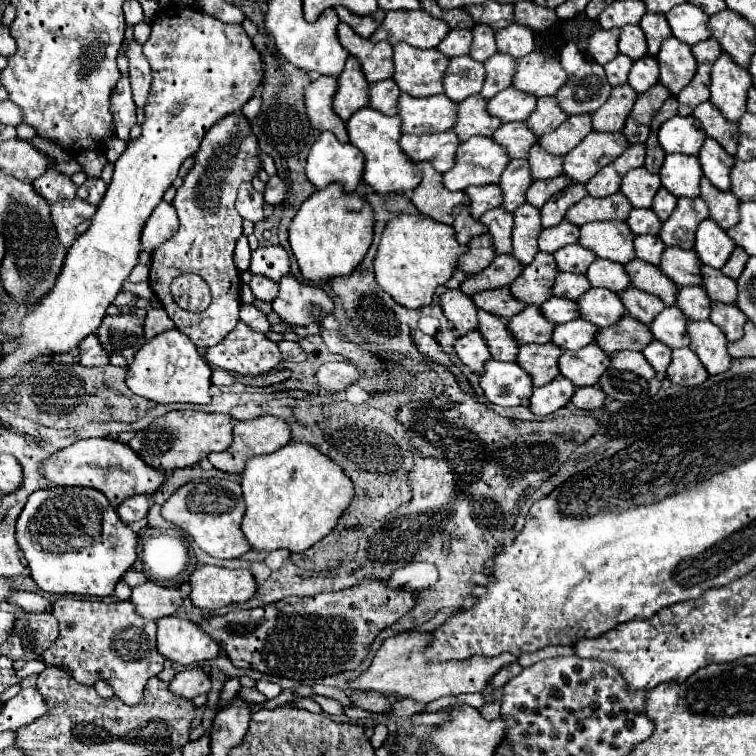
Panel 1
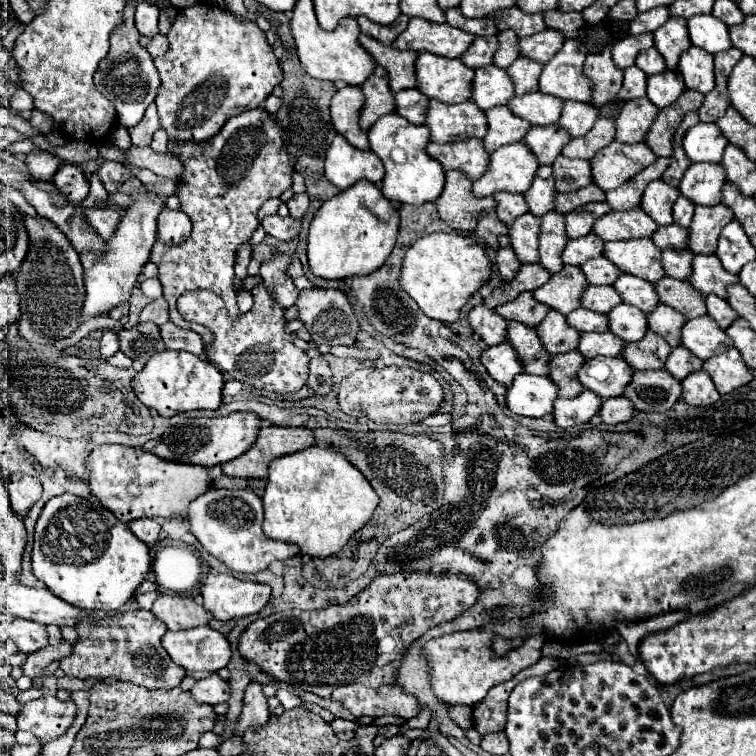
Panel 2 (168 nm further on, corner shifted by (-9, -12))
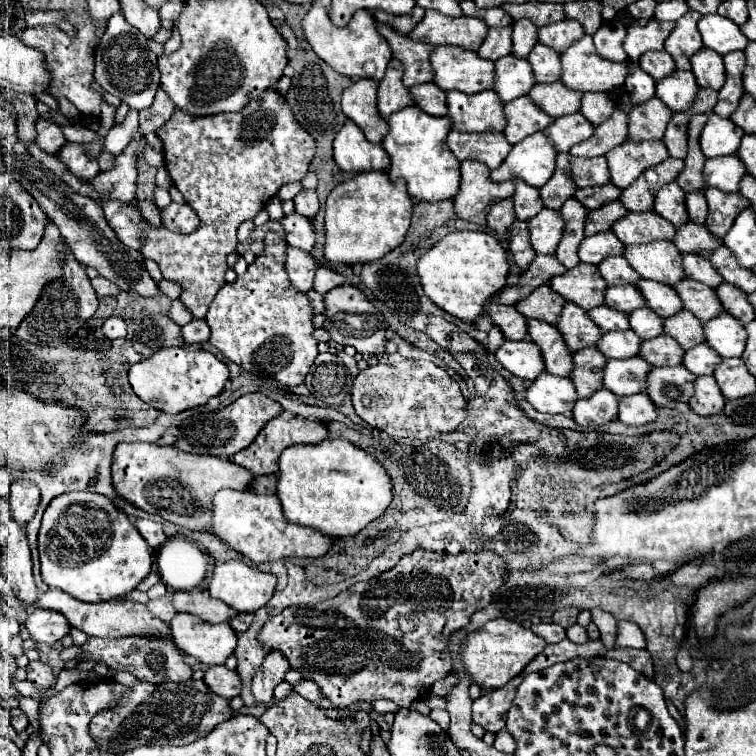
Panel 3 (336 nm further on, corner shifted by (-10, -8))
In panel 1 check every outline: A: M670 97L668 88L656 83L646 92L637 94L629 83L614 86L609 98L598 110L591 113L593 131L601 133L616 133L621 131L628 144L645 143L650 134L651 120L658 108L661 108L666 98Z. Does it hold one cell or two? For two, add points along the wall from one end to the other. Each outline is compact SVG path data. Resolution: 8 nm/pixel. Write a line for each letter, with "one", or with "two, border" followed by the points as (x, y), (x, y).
A: two, border (638, 95), (630, 107), (622, 128), (619, 130)

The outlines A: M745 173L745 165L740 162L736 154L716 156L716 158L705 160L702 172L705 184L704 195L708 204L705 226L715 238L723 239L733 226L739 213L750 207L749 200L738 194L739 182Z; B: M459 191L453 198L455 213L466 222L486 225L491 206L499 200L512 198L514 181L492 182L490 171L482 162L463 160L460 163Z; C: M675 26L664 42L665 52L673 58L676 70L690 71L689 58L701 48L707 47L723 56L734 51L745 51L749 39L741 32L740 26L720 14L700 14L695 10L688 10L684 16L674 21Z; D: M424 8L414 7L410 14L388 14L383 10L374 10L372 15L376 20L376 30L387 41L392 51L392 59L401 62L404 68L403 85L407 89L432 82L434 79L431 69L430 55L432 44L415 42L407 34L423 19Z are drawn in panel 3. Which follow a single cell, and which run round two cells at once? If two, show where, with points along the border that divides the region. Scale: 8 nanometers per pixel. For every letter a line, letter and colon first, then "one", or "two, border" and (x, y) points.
A: two, border (705, 188), (707, 186), (717, 187), (722, 191), (737, 193)
B: one
C: two, border (702, 15), (696, 22), (696, 27), (704, 46)
D: two, border (376, 23), (381, 21), (406, 35)

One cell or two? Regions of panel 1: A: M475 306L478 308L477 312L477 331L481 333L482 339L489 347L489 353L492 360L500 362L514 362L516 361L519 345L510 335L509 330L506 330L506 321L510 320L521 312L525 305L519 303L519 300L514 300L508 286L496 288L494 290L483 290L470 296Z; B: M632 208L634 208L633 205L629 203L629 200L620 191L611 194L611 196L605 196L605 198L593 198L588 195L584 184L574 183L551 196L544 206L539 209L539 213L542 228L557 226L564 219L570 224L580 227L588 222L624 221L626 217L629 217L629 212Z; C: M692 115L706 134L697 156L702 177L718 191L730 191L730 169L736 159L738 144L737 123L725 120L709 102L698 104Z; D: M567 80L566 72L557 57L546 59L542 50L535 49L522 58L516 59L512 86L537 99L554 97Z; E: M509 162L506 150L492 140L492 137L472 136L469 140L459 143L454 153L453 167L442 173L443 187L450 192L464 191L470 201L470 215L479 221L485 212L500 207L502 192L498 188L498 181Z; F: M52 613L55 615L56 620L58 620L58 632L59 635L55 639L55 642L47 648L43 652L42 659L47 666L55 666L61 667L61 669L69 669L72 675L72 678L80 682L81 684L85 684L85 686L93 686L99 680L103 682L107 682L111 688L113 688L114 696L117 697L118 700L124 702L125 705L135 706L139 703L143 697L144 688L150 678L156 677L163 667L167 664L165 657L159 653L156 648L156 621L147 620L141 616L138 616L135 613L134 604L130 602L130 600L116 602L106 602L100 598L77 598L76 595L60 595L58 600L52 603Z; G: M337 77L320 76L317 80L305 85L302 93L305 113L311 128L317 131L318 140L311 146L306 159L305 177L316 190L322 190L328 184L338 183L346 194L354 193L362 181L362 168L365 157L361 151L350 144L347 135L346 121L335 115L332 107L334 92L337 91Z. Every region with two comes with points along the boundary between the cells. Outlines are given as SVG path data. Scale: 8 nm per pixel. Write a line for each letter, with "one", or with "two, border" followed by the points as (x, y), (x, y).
A: two, border (478, 309), (488, 311), (506, 320)
B: two, border (588, 195), (578, 199), (564, 213), (564, 218)
C: two, border (706, 137), (712, 137), (730, 155), (735, 157)
D: one
E: two, border (497, 184), (470, 185), (464, 191)
F: one
G: two, border (319, 134), (322, 131), (328, 130), (340, 141), (347, 141)

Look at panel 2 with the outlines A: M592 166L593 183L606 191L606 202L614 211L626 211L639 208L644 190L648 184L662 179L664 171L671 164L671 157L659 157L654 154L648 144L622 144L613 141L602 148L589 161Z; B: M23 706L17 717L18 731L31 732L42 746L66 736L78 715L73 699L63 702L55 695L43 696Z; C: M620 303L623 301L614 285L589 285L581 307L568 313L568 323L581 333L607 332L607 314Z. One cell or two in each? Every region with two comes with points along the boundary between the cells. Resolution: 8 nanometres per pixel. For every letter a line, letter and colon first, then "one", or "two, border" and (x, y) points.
A: two, border (659, 157), (640, 169), (624, 183), (606, 192)
B: one
C: two, border (580, 307), (586, 307), (606, 315)

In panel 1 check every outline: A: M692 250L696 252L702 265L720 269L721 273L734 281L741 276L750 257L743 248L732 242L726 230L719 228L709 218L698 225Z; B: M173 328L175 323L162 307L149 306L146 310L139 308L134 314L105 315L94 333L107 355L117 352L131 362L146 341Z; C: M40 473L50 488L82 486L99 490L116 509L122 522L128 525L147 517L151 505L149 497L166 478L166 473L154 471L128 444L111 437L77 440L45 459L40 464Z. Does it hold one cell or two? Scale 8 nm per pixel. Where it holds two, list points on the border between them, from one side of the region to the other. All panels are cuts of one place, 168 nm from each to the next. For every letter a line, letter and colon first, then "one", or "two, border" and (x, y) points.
A: two, border (736, 246), (730, 252), (724, 264), (719, 268)
B: two, border (146, 310), (142, 326), (145, 341)
C: two, border (148, 498), (142, 493), (129, 495), (116, 509)

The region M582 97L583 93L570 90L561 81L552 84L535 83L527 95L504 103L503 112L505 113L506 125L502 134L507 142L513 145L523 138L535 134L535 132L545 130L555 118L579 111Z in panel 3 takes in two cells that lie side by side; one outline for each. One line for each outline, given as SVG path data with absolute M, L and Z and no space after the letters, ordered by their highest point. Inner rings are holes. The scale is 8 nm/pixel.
M558 81L552 84L535 83L527 96L537 108L555 119L579 111L583 93L570 90Z
M527 95L504 103L503 112L506 125L502 134L512 145L535 132L545 130L554 120L537 108Z

